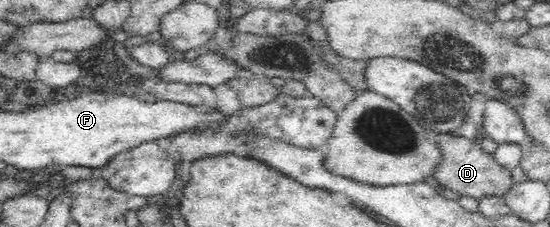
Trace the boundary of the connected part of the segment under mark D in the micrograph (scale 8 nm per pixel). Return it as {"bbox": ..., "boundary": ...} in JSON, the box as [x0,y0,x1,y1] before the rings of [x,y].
{"bbox":[430,133,515,200],"boundary":[[[454,133],[430,134],[444,149],[444,160],[440,161],[439,167],[432,173],[432,177],[439,185],[448,190],[456,192],[460,196],[468,196],[481,200],[481,197],[490,197],[493,195],[503,196],[515,185],[512,170],[507,169],[496,160],[494,154],[485,153],[481,144],[475,140],[461,137]]]}

